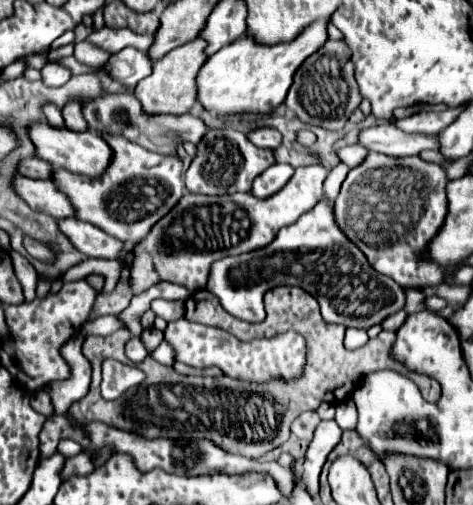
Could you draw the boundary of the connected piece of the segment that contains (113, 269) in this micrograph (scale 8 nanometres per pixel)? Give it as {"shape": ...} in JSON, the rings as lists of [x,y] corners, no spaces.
{"shape":[[[128,252],[126,256],[126,262],[124,260],[106,260],[97,258],[88,258],[85,261],[71,267],[61,277],[46,277],[44,275],[38,275],[38,280],[46,278],[51,282],[61,279],[63,283],[79,280],[80,278],[87,278],[88,274],[92,272],[100,272],[106,276],[106,284],[104,286],[110,286],[114,288],[114,284],[118,282],[118,274],[122,272],[124,266],[130,266],[130,260],[134,260],[132,252]]]}

